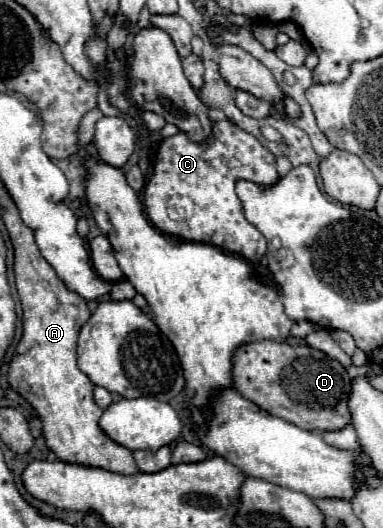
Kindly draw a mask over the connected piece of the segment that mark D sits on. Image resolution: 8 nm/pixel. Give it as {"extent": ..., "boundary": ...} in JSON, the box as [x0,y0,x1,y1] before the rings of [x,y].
{"extent":[232,341,352,433],"boundary":[[[276,341],[242,345],[234,355],[232,379],[236,391],[248,401],[300,429],[324,433],[340,431],[352,423],[348,409],[352,379],[340,361],[330,359],[318,349]]]}

